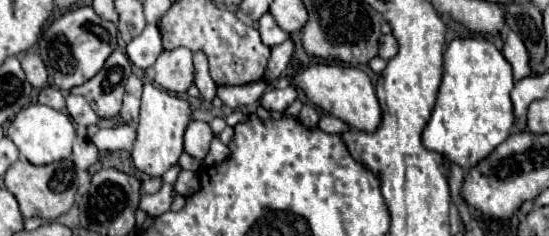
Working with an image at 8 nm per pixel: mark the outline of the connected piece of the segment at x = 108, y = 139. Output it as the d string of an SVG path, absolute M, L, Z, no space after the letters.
M89 126L87 136L101 150L129 150L135 140L135 126Z

